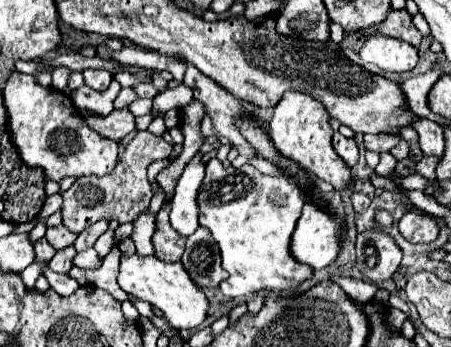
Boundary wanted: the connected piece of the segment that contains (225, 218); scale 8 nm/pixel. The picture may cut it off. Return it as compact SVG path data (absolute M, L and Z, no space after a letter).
M211 158L207 162L207 174L199 190L199 224L211 230L213 240L219 244L219 250L221 250L223 270L229 272L229 278L219 284L219 290L223 296L247 300L261 290L291 292L301 282L313 276L315 270L307 264L301 264L291 254L291 236L301 216L303 202L305 200L299 188L287 178L265 176L259 170L255 170L251 164L243 164L241 168L233 168L233 166L225 168L217 158Z

